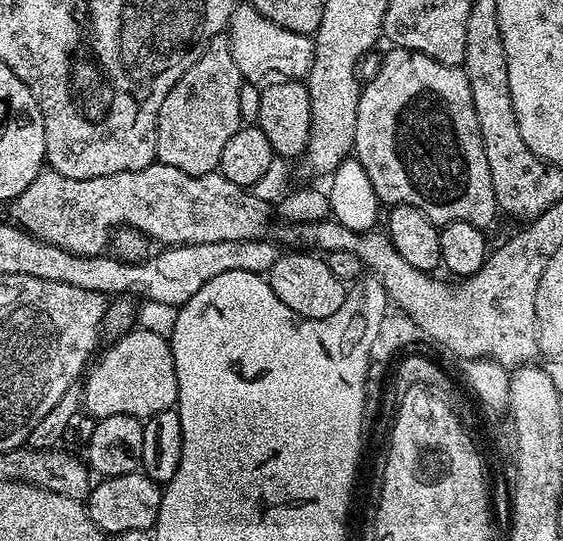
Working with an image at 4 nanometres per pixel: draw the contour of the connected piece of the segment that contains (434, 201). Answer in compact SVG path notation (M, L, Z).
M403 47L384 54L379 72L366 80L359 93L353 155L369 175L380 204L413 205L413 209L421 209L436 225L465 221L487 229L497 216L489 161L485 161L485 145L473 109L469 77L462 67L441 65L433 57Z

